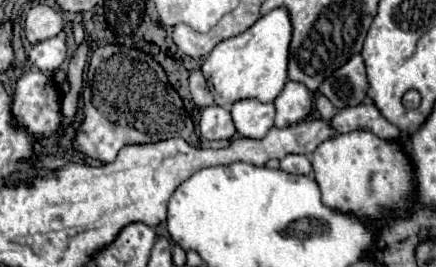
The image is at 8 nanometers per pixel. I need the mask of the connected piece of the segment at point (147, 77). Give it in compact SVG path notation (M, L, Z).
M105 44L105 46L95 48L89 58L89 68L85 72L81 100L83 100L83 116L85 118L75 134L73 148L95 160L113 162L117 152L127 144L147 144L147 142L157 142L157 140L165 140L165 138L173 138L173 136L181 136L193 146L199 142L195 124L193 124L189 112L185 110L181 96L169 84L163 66L151 54L143 52L137 46Z

